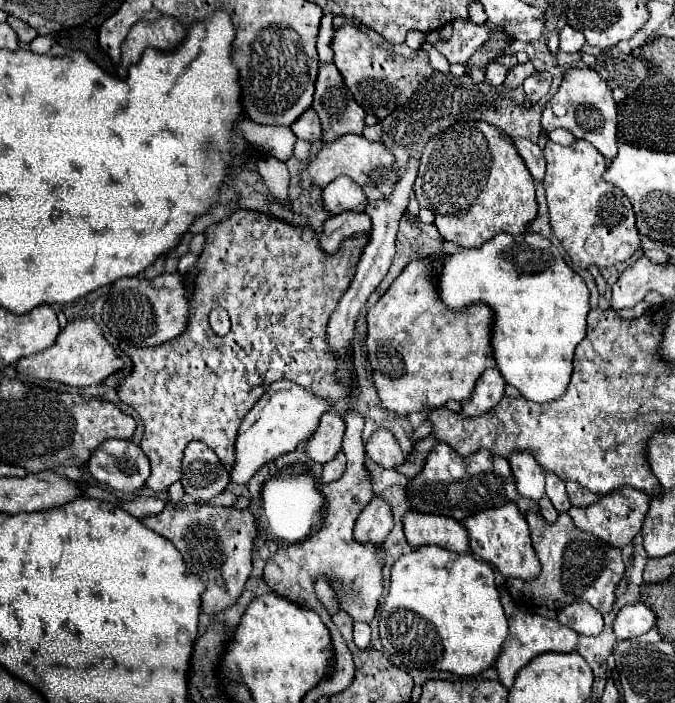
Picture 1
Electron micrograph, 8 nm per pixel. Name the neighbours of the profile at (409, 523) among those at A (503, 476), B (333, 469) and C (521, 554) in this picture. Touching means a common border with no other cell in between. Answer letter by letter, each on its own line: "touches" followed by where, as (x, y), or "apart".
A: touches (436, 514)
B: apart
C: touches (468, 535)

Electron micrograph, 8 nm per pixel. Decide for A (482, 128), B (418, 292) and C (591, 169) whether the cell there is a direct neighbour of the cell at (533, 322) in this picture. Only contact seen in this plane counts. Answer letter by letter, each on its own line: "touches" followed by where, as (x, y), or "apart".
A: touches (497, 235)
B: touches (465, 309)
C: touches (562, 251)

